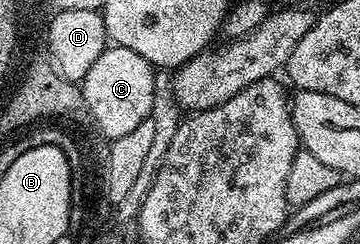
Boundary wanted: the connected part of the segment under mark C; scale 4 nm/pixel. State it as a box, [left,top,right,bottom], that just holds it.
[82,46,157,141]

